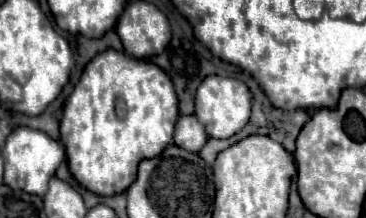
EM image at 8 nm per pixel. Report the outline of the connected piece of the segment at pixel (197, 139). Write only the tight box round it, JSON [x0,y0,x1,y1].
[175,116,207,152]

